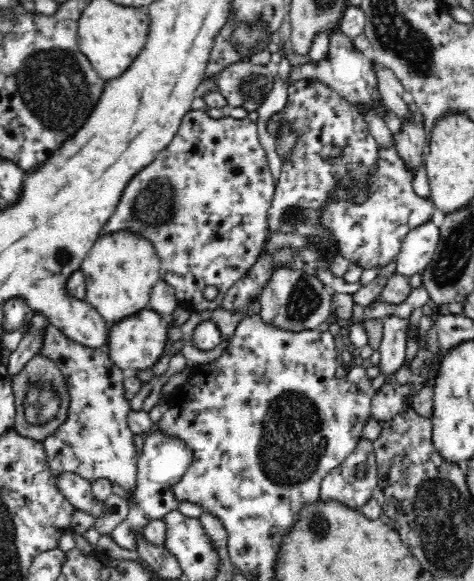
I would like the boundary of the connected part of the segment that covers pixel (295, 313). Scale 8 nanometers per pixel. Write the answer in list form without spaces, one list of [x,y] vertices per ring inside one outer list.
[[[276,268],[272,280],[266,284],[261,294],[257,313],[259,319],[268,326],[290,332],[302,332],[318,329],[318,326],[328,318],[330,305],[331,292],[320,279],[302,273],[300,270]]]

